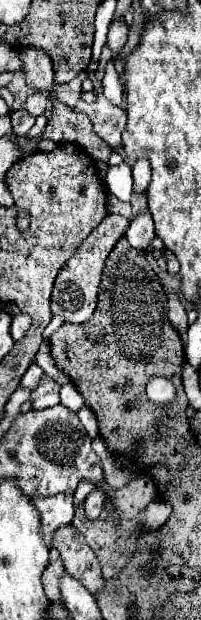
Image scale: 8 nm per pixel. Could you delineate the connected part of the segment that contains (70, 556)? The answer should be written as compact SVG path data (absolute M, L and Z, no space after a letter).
M64 525L64 529L56 531L52 543L60 551L66 573L76 577L92 595L98 595L106 581L100 573L100 563L94 551L88 547L84 535L74 525Z

